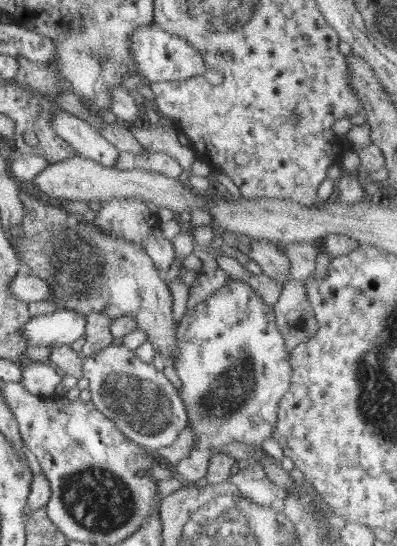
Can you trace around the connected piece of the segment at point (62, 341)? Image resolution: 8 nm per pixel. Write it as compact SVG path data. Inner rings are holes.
M59 308L54 313L29 318L21 337L28 346L71 345L85 334L86 317L81 313Z

